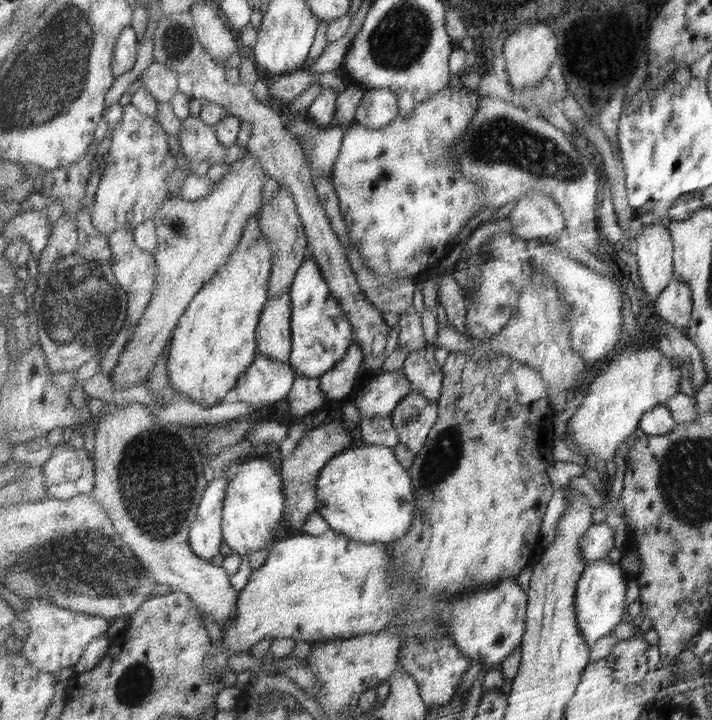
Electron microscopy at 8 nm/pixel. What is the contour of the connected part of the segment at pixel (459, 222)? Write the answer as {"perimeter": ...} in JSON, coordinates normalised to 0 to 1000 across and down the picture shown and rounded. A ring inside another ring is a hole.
{"perimeter":[[[645,115],[636,122],[624,124],[622,128],[600,136],[597,142],[591,142],[586,147],[586,153],[580,156],[577,164],[569,164],[569,161],[558,161],[546,175],[535,179],[524,179],[521,176],[496,169],[492,175],[486,176],[483,182],[483,192],[480,193],[480,204],[478,217],[473,219],[469,247],[466,250],[471,268],[475,272],[478,282],[478,293],[480,296],[482,307],[487,315],[490,333],[496,335],[513,365],[529,379],[531,383],[542,383],[553,390],[563,386],[566,379],[574,379],[576,383],[588,385],[594,379],[603,379],[628,356],[628,350],[639,342],[643,336],[642,328],[647,325],[647,319],[653,317],[654,311],[660,306],[662,300],[667,300],[674,292],[676,276],[678,276],[677,264],[674,258],[657,250],[638,229],[638,224],[632,219],[632,206],[643,197],[645,193],[654,193],[656,179],[664,168],[673,146],[676,146],[676,131],[670,131],[667,125],[659,125],[656,119]]]}

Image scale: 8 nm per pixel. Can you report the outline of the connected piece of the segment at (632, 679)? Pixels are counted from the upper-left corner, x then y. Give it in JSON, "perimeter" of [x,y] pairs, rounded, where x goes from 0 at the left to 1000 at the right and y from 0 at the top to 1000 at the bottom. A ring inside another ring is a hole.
{"perimeter":[[[892,886],[881,888],[878,890],[871,890],[864,896],[861,907],[851,915],[860,928],[865,932],[862,935],[864,943],[871,947],[871,950],[899,950],[909,933],[913,932],[912,914],[907,911],[909,906],[913,903],[914,894],[906,889],[906,886]]]}

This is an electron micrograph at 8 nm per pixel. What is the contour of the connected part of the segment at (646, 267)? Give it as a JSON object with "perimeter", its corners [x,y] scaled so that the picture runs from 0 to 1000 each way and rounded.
{"perimeter":[[[924,306],[916,313],[903,313],[893,329],[893,361],[896,381],[909,413],[917,421],[930,410],[931,403],[945,390],[948,338],[940,315],[931,314]]]}

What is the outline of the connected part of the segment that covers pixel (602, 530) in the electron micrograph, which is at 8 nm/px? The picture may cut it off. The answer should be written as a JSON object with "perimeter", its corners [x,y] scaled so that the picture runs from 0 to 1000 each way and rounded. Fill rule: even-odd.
{"perimeter":[[[847,724],[824,736],[824,742],[816,747],[813,765],[827,783],[855,772],[855,767],[864,763],[864,753],[864,736]]]}

